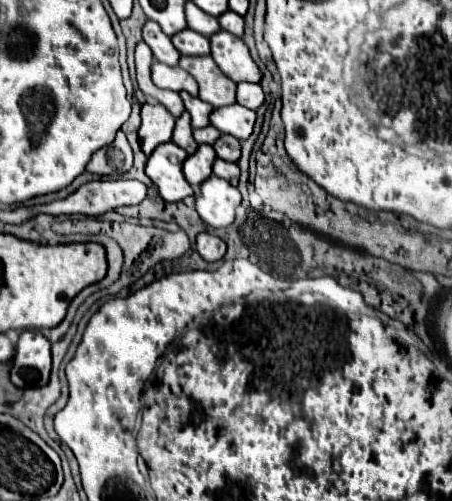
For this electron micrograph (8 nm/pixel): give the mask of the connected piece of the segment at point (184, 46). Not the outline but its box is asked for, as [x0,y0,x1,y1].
[172,29,210,55]

